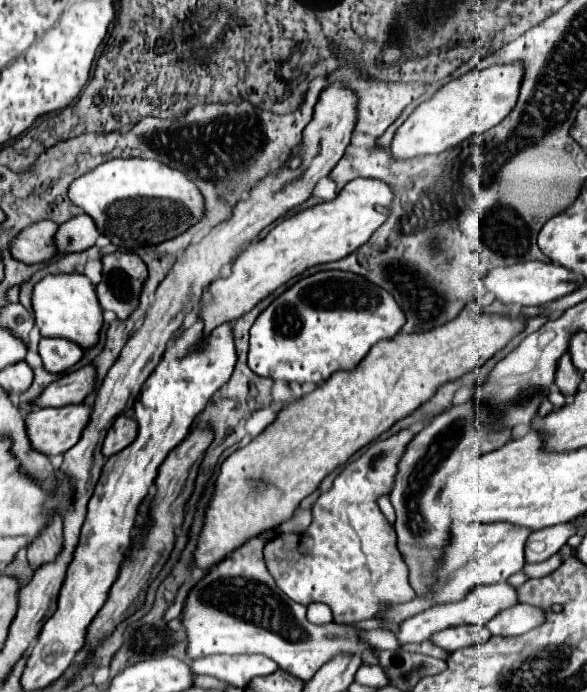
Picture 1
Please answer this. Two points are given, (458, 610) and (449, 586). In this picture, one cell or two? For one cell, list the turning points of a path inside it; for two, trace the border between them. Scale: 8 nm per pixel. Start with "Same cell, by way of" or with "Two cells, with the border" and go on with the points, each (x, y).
Two cells, with the border (397, 626), (406, 619), (429, 609), (432, 605), (462, 599), (462, 597), (465, 597), (478, 585), (493, 585), (494, 583), (507, 581)

